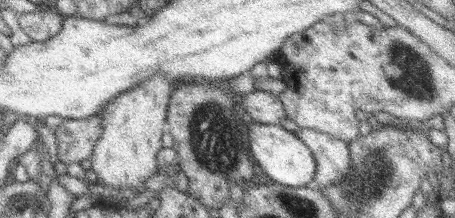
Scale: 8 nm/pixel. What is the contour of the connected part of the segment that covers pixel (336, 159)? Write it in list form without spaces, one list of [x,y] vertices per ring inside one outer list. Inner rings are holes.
[[[301,129],[295,133],[304,145],[308,146],[316,159],[316,174],[308,188],[322,189],[336,182],[342,183],[348,179],[352,161],[348,155],[348,144],[311,129]]]

